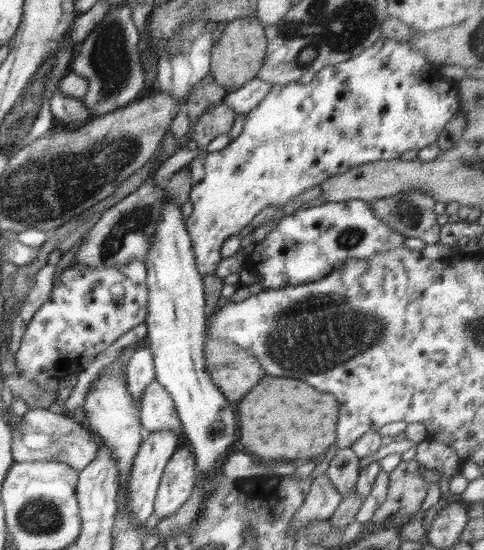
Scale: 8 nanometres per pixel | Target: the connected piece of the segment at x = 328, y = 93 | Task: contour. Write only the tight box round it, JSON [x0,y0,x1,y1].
[184,36,460,276]

